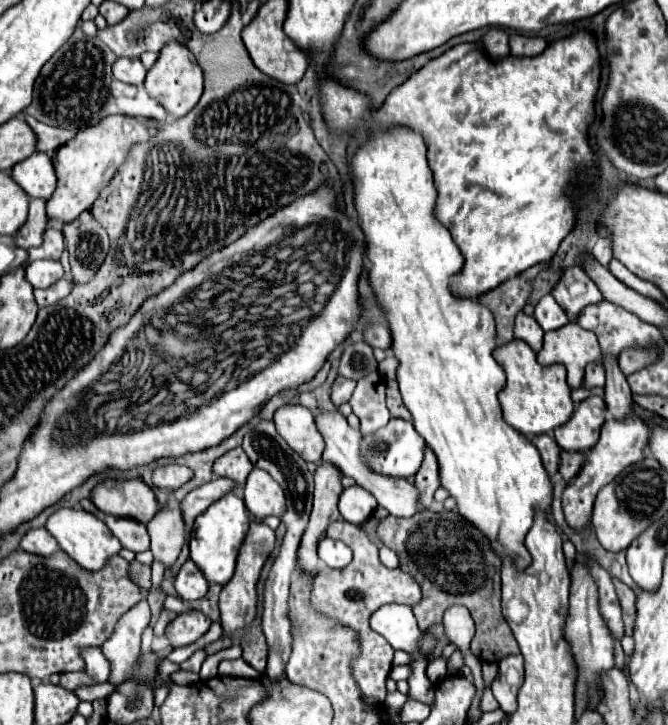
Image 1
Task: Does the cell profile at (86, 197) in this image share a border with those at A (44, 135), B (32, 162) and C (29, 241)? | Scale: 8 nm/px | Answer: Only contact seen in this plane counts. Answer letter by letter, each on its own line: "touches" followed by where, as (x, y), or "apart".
A: touches (69, 140)
B: touches (55, 181)
C: touches (45, 211)

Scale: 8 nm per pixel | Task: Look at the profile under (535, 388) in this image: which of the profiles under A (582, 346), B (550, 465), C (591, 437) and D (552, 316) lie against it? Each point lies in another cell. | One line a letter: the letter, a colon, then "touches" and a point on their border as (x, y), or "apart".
A: touches (554, 364)
B: touches (540, 434)
C: touches (564, 422)
D: apart

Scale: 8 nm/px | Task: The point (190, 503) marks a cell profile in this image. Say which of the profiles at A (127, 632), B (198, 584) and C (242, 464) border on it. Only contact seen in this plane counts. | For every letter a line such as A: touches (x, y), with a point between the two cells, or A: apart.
A: apart
B: apart
C: touches (224, 477)

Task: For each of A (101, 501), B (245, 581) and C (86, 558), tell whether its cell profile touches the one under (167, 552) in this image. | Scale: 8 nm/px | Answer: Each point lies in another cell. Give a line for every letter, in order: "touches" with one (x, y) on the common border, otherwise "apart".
A: touches (154, 516)
B: apart
C: apart

